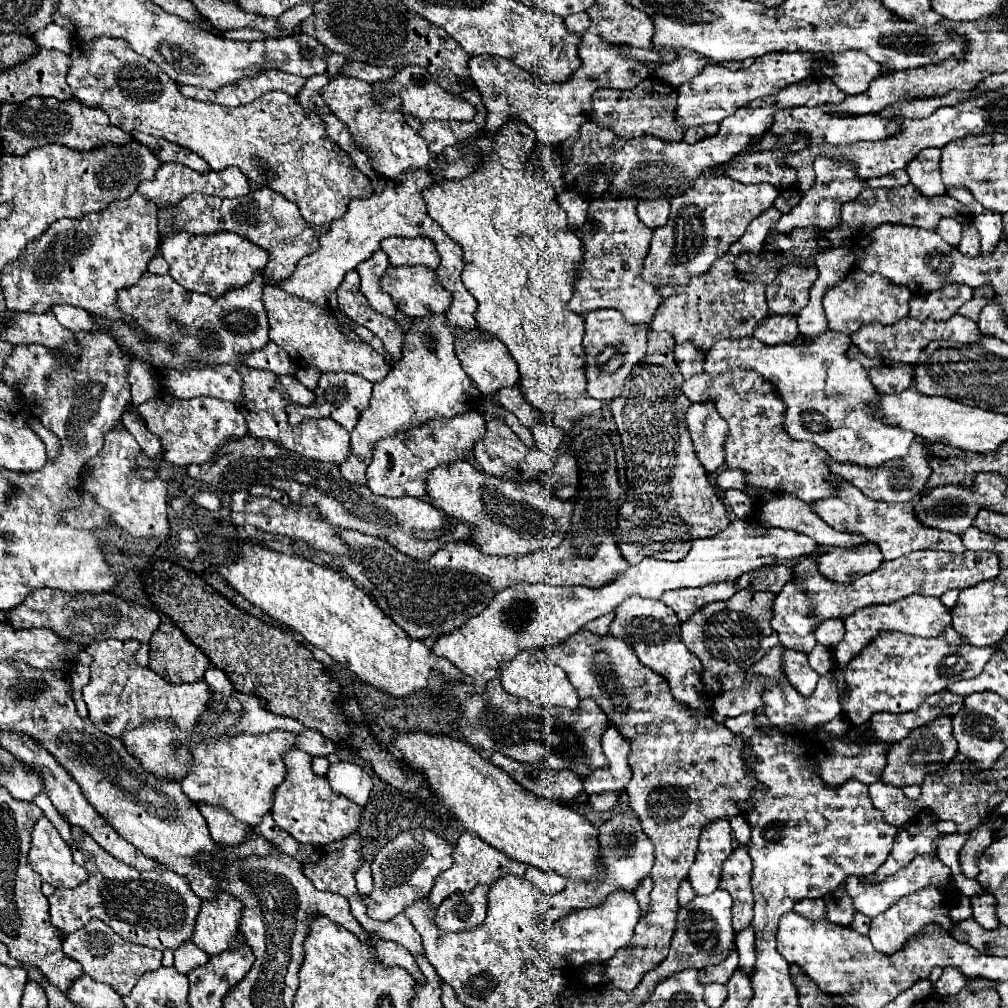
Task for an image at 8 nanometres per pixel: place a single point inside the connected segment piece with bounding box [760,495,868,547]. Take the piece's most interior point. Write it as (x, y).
(788, 512)

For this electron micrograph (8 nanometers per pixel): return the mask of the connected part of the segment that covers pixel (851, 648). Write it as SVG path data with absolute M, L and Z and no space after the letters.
M912 595L912 597L904 597L896 603L888 603L888 605L870 605L864 609L858 609L856 613L848 615L842 619L846 633L844 639L834 647L834 659L836 659L836 667L840 671L844 671L850 663L852 657L856 657L868 643L872 643L880 633L884 631L900 631L900 633L914 633L918 637L938 637L938 633L944 633L946 627L950 627L952 617L950 617L950 609L946 609L942 605L942 601L938 597L924 597L924 595Z

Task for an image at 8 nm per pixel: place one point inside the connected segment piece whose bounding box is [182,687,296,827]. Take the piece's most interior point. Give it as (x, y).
(240, 772)

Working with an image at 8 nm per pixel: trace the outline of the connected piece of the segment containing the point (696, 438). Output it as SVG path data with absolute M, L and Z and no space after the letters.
M710 401L694 403L686 411L686 423L698 461L704 465L706 473L714 473L724 465L724 441L728 435L724 417L720 417Z

